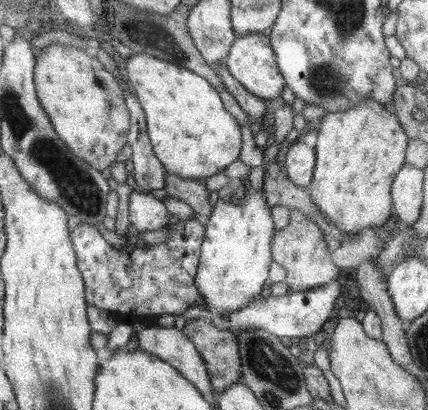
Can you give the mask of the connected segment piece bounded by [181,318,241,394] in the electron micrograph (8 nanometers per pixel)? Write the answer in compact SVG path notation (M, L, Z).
M191 319L181 331L195 344L206 370L209 373L212 388L221 393L231 384L241 382L241 360L236 332L219 330L208 319Z

